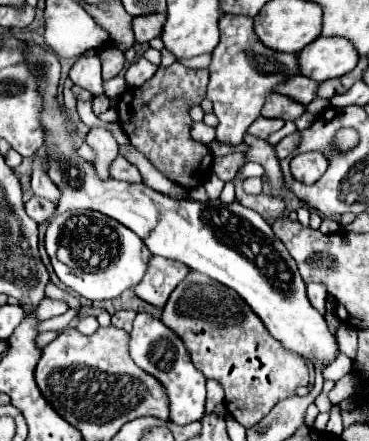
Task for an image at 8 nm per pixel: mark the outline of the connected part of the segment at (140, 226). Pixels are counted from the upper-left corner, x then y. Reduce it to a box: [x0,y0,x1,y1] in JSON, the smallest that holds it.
[24,41,338,363]

